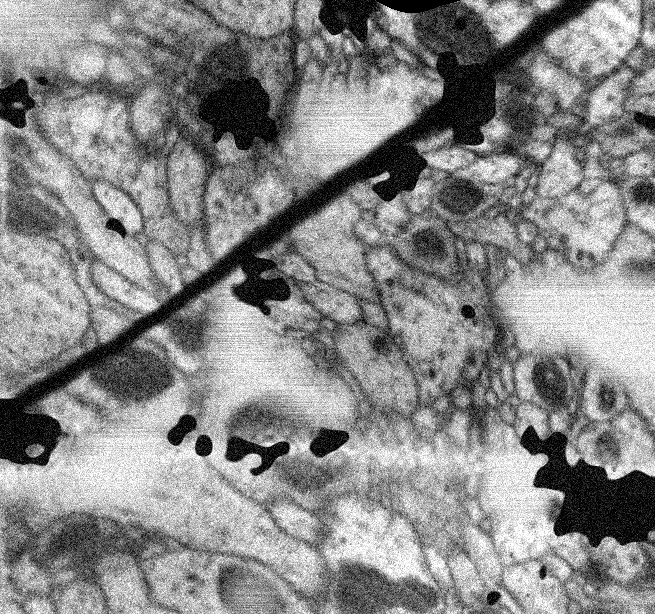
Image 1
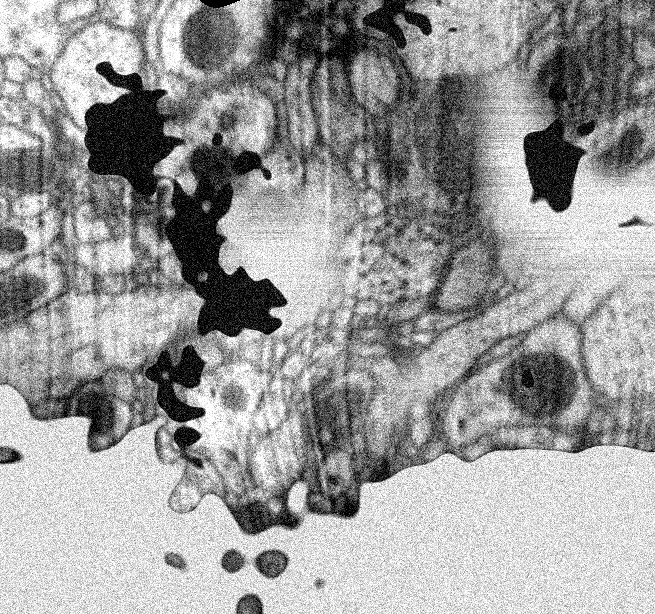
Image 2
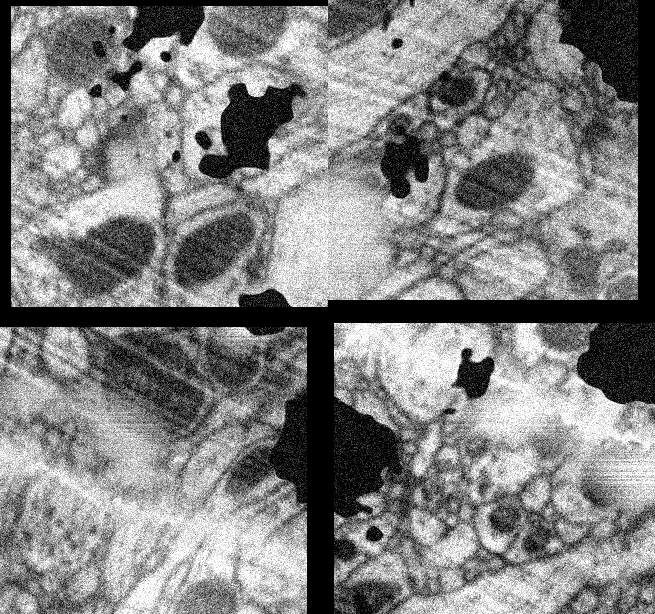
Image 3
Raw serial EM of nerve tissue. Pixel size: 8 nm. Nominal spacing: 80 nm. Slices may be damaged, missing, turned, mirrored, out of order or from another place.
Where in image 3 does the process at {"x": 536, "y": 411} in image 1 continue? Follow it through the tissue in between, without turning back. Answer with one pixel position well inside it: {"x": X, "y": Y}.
{"x": 468, "y": 131}

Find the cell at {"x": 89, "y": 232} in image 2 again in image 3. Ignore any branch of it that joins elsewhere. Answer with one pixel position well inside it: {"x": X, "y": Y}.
{"x": 424, "y": 527}

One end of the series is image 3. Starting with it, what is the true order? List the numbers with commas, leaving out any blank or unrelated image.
3, 2, 1

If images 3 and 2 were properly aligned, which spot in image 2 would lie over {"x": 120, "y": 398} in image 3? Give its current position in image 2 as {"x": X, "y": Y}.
{"x": 430, "y": 145}

